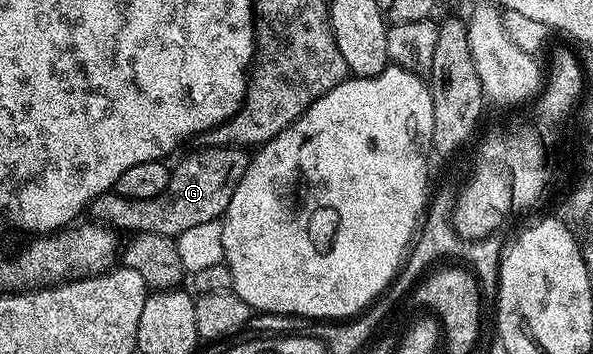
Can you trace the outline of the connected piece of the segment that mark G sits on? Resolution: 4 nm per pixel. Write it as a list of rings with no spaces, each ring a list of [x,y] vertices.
[[[201,146],[198,152],[193,152],[186,160],[179,161],[177,168],[175,164],[169,173],[167,186],[155,198],[132,200],[130,196],[120,196],[116,190],[110,190],[89,203],[88,219],[121,234],[150,232],[179,237],[183,230],[191,230],[191,226],[220,220],[225,215],[231,202],[231,194],[235,194],[235,186],[239,186],[250,159],[250,153],[244,148]]]

